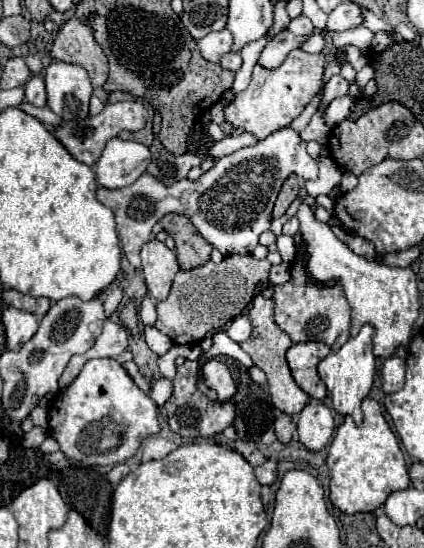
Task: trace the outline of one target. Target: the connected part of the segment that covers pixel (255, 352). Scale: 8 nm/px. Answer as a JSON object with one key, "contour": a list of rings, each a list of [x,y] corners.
{"contour":[[[257,295],[247,311],[247,317],[251,319],[251,337],[241,343],[241,349],[245,353],[249,353],[249,357],[253,359],[253,363],[257,367],[261,367],[267,375],[267,383],[269,383],[269,393],[271,393],[271,401],[277,409],[281,409],[283,413],[287,415],[297,415],[309,401],[309,395],[305,395],[305,391],[295,383],[295,379],[291,377],[291,371],[289,371],[289,365],[287,365],[287,359],[285,359],[285,353],[287,349],[293,345],[293,341],[289,339],[289,335],[285,331],[281,331],[277,327],[277,323],[273,321],[273,299],[265,299],[263,295]]]}

